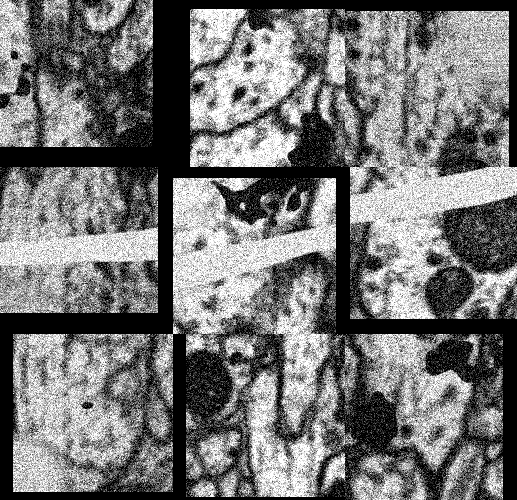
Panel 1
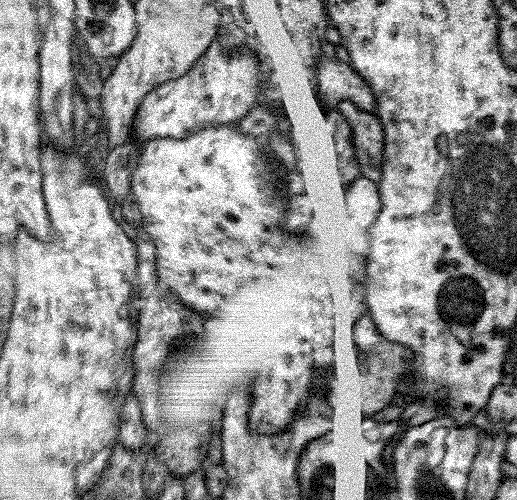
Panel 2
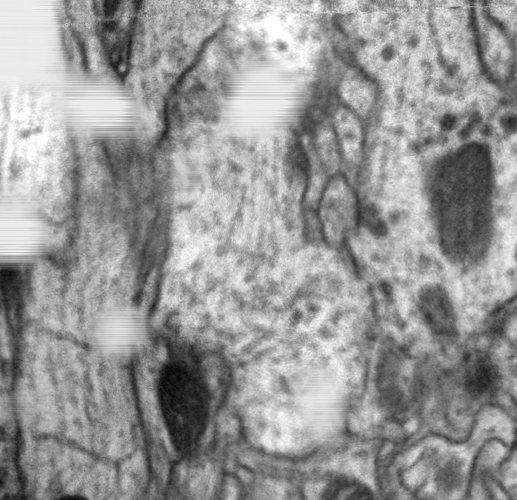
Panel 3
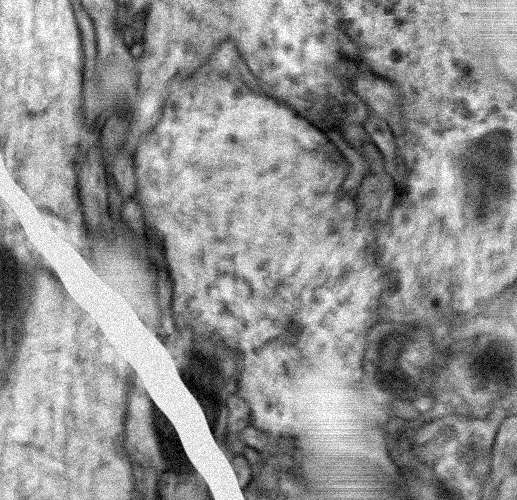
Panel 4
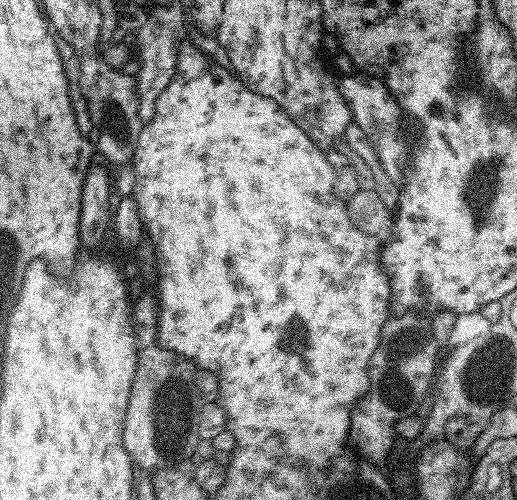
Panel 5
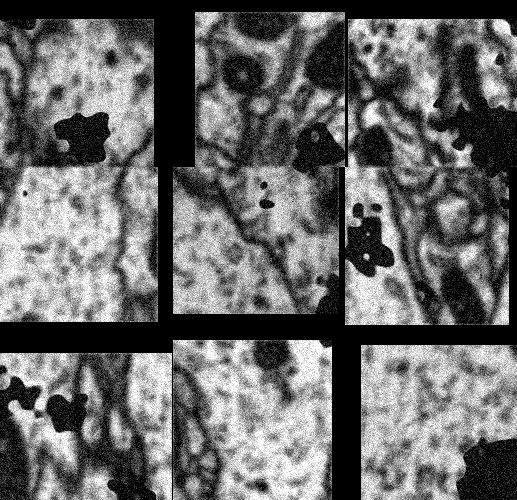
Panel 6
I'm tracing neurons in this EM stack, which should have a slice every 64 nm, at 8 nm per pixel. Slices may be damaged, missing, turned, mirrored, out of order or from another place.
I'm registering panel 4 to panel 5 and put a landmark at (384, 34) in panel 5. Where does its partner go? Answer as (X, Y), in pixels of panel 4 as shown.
(402, 40)

